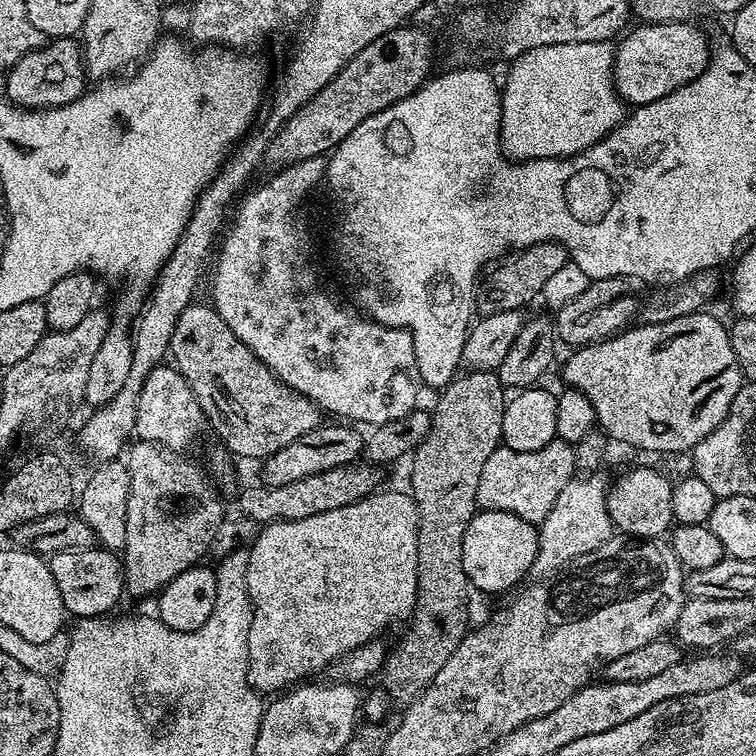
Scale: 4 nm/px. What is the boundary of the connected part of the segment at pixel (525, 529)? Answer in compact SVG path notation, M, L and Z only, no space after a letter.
M477 511L472 517L470 526L466 526L466 534L462 538L462 570L466 570L466 578L473 589L480 592L504 592L512 588L525 575L532 571L532 563L538 554L540 534L537 525L528 520L518 518L509 512Z

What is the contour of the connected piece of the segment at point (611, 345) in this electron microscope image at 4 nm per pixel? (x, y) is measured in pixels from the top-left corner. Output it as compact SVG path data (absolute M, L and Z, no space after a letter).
M701 310L699 312L691 312L682 318L674 318L670 322L662 322L661 324L640 324L639 326L629 327L627 330L621 330L614 336L608 337L607 340L600 340L596 344L585 344L577 347L576 352L564 364L564 384L569 388L577 388L579 392L584 392L586 398L590 398L590 402L594 406L594 414L596 415L596 423L613 441L616 440L620 444L629 444L632 448L641 448L644 452L684 452L687 453L695 444L702 442L702 438L706 438L706 434L710 434L722 422L722 418L726 418L726 414L730 410L730 406L734 402L734 398L738 394L738 390L746 383L746 377L740 364L736 360L734 354L734 346L732 345L731 331L716 316L711 316L711 311Z

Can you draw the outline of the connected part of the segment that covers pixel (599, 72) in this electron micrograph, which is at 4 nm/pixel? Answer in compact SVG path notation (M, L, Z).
M574 42L566 46L542 46L529 52L523 52L521 56L511 61L508 77L502 80L502 95L500 97L500 139L502 147L511 159L537 160L538 158L554 158L555 156L572 156L583 148L589 148L594 142L598 142L608 132L613 132L626 115L626 105L616 94L616 83L612 77L612 57L614 48L608 42Z

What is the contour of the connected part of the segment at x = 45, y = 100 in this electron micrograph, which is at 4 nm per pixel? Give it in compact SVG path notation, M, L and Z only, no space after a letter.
M49 39L41 48L30 50L13 68L7 69L4 88L8 91L7 99L18 108L57 108L74 102L86 91L86 73L84 54L81 45L75 39Z

